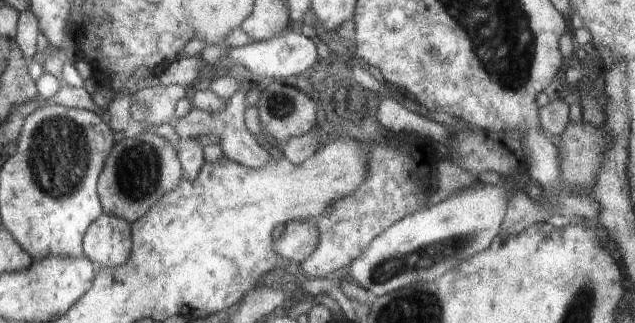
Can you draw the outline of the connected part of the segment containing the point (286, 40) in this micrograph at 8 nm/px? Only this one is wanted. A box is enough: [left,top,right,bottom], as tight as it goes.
[227,30,319,82]

